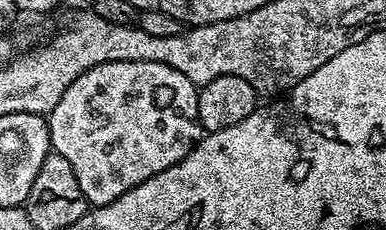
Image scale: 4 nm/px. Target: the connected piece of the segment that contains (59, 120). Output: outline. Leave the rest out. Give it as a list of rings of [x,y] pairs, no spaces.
[[[150,62],[98,64],[82,72],[82,76],[62,92],[62,100],[58,100],[46,116],[48,135],[52,150],[74,168],[78,188],[82,188],[82,196],[89,207],[105,206],[118,200],[118,196],[130,192],[130,188],[138,188],[138,184],[178,164],[194,149],[202,137],[198,120],[199,95],[197,85],[181,72],[166,64]]]

